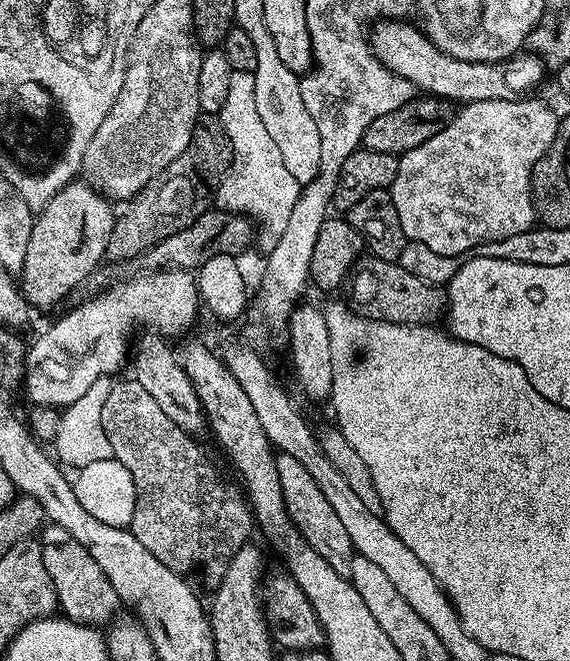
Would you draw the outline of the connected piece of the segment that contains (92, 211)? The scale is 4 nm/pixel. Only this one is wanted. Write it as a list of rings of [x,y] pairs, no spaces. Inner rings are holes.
[[[77,178],[67,184],[54,198],[43,205],[44,213],[37,215],[32,222],[30,242],[26,245],[26,262],[22,262],[22,270],[18,273],[18,287],[24,293],[24,299],[33,309],[52,308],[60,304],[95,268],[101,267],[105,259],[106,242],[110,242],[110,230],[114,230],[116,212],[113,201],[100,195],[91,184]]]

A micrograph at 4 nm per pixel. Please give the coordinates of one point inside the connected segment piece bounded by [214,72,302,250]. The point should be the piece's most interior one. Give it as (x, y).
(256, 184)

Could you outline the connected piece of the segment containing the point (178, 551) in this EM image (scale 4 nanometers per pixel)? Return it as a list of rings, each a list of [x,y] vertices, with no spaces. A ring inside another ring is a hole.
[[[134,378],[113,383],[102,406],[102,430],[110,438],[113,457],[134,478],[136,501],[130,525],[134,538],[167,568],[188,574],[195,564],[201,564],[209,585],[220,584],[234,554],[249,543],[254,517],[241,497],[240,501],[236,496],[228,496],[219,470],[200,449],[196,441],[199,439],[174,426],[162,406]]]

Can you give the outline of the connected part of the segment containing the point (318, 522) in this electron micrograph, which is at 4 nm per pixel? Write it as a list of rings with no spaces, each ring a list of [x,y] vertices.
[[[280,454],[277,455],[276,465],[278,482],[282,482],[282,498],[286,502],[288,516],[296,529],[302,533],[305,542],[311,548],[318,550],[318,554],[322,554],[322,558],[326,558],[326,562],[330,562],[330,566],[338,570],[338,574],[351,577],[354,549],[350,542],[350,534],[346,534],[346,526],[342,526],[342,521],[338,519],[338,514],[334,514],[330,502],[326,502],[326,494],[318,490],[318,482],[310,478],[306,466],[302,466],[298,458]]]

